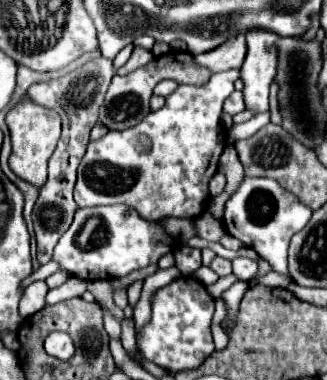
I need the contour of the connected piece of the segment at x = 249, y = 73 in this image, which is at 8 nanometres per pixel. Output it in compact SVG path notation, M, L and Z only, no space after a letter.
M250 29L246 33L248 53L242 65L246 107L256 113L268 111L268 91L276 75L276 41L280 35L268 29Z

